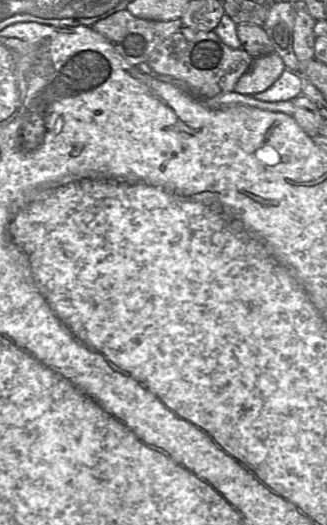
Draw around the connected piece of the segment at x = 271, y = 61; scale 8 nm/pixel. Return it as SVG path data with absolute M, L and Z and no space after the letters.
M275 52L253 59L250 68L239 78L234 91L254 95L268 89L285 70L282 58Z

